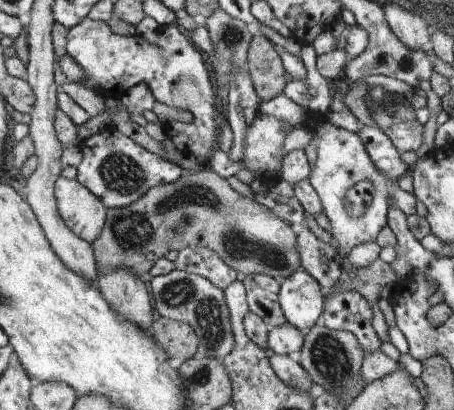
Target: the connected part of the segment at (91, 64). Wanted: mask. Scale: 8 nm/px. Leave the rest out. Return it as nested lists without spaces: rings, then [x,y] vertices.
[[[87,16],[68,29],[66,55],[71,56],[83,68],[84,81],[79,83],[83,87],[89,87],[105,97],[123,97],[130,87],[147,83],[159,103],[189,111],[193,121],[172,121],[166,126],[166,135],[173,141],[178,152],[206,165],[212,149],[217,147],[217,123],[219,115],[222,115],[213,105],[217,95],[211,85],[209,69],[205,67],[201,53],[179,31],[179,25],[164,26],[157,33],[156,44],[152,44],[139,33],[129,37],[115,34],[103,20]]]

